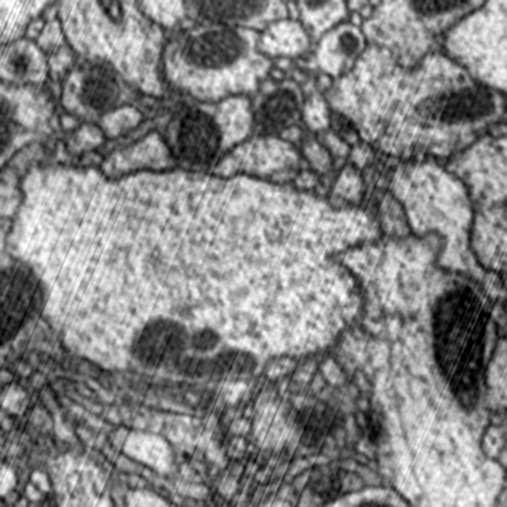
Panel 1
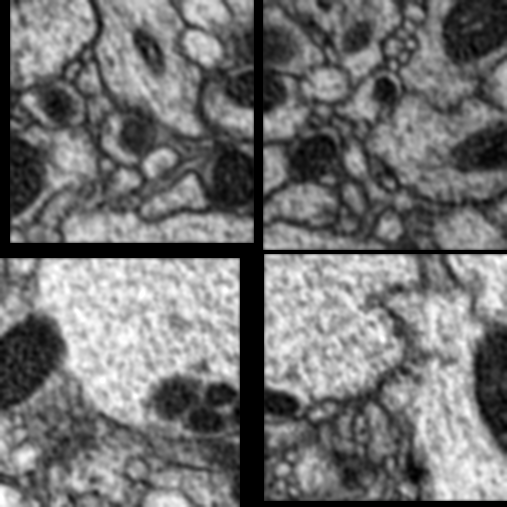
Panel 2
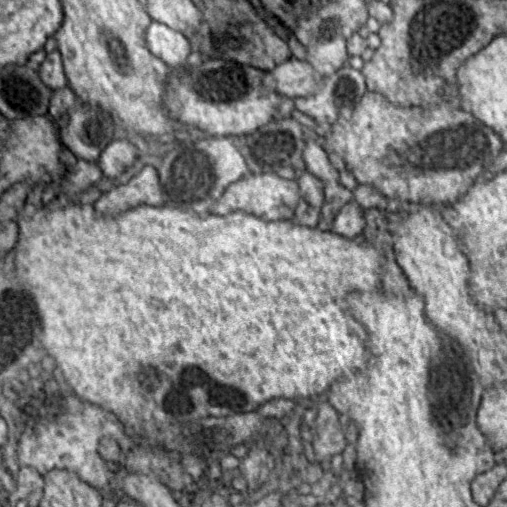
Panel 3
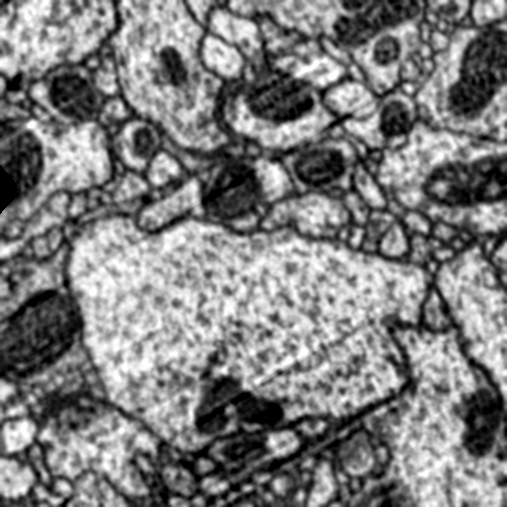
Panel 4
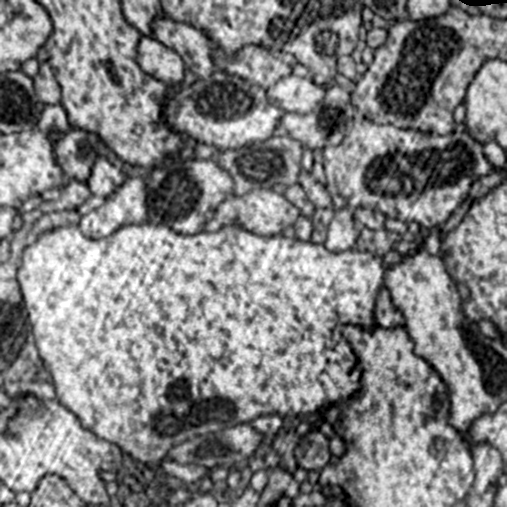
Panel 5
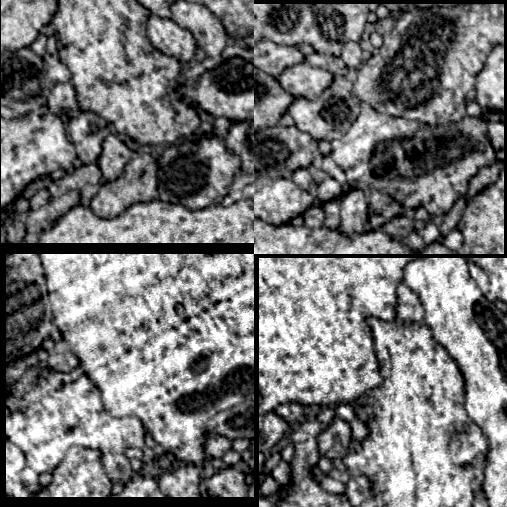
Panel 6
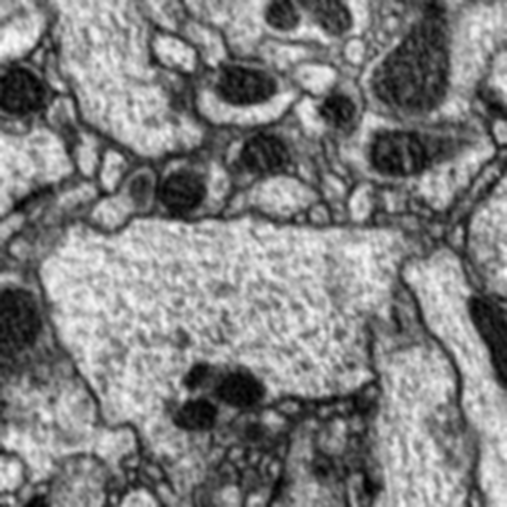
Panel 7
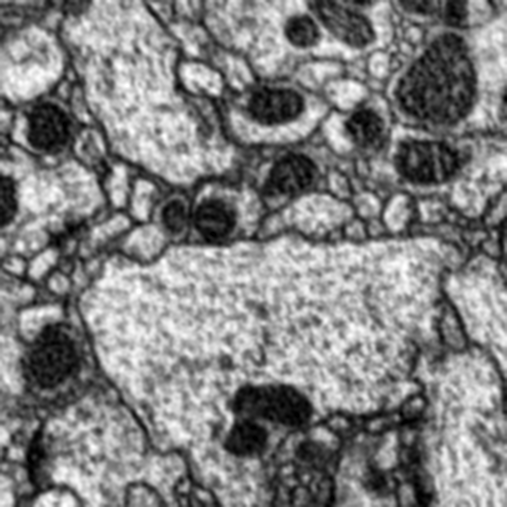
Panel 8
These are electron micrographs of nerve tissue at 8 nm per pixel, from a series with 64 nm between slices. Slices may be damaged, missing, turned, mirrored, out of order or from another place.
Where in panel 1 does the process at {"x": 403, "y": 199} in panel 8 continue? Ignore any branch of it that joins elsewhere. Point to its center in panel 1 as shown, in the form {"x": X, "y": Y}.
{"x": 347, "y": 189}

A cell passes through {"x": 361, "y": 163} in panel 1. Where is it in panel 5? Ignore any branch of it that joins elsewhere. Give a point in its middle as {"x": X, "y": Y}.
{"x": 375, "y": 221}

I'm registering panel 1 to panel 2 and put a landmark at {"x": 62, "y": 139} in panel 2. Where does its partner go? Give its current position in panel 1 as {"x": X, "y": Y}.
{"x": 24, "y": 97}

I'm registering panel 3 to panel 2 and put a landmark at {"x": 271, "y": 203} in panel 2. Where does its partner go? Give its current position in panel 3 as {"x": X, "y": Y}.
{"x": 229, "y": 194}

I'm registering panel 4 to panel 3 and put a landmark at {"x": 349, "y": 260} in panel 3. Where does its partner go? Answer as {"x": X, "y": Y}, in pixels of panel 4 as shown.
{"x": 390, "y": 283}

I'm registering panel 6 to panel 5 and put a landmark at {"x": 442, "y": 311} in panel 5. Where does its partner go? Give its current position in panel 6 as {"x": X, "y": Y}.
{"x": 460, "y": 296}

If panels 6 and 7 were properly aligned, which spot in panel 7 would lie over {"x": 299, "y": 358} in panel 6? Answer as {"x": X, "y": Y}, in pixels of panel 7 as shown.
{"x": 294, "y": 354}

